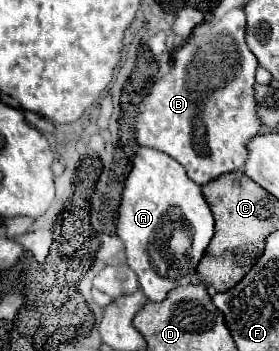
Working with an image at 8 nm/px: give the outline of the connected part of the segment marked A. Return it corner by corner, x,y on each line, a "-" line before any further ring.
141,147
125,181
117,235
125,245
127,263
137,273
149,301
161,303
175,287
189,285
213,237
213,213
187,171
163,151

